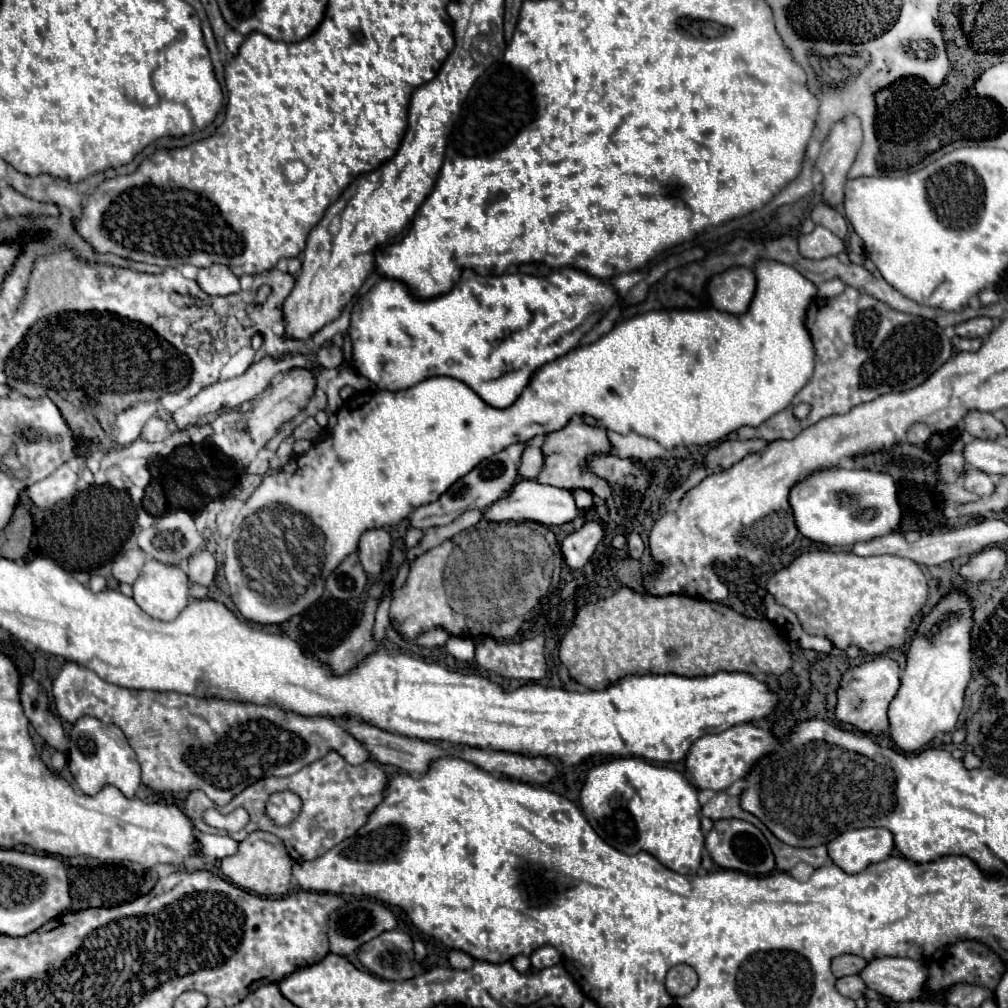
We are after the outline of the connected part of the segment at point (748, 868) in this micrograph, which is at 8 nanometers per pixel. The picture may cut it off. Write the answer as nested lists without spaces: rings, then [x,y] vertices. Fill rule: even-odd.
[[[740,819],[716,821],[712,831],[706,837],[706,849],[708,849],[710,857],[714,859],[714,863],[724,869],[742,871],[746,875],[768,875],[776,869],[774,855],[770,851],[766,837],[762,835],[762,831],[758,827],[754,827],[748,821],[740,821]]]

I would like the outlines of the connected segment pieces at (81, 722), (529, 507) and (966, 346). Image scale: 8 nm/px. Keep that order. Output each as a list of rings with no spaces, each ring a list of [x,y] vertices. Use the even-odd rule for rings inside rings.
[[[80,717],[70,731],[72,745],[68,749],[68,767],[82,793],[98,793],[104,785],[116,785],[126,797],[134,797],[140,785],[140,765],[126,735],[116,725],[102,725],[96,717]]]
[[[520,479],[506,497],[488,505],[482,515],[486,521],[494,521],[494,523],[500,523],[500,521],[536,521],[536,523],[544,523],[544,525],[562,525],[562,523],[574,521],[580,513],[578,513],[576,503],[572,499],[572,493],[568,489],[542,485],[542,483],[530,481],[530,479]]]
[[[952,337],[952,343],[958,351],[976,351],[982,345],[980,339],[964,339],[964,337]]]

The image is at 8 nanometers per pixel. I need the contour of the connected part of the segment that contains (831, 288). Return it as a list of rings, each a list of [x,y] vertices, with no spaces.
[[[836,277],[836,279],[824,281],[822,285],[818,285],[818,295],[820,295],[820,297],[836,297],[836,295],[840,295],[844,289],[846,289],[844,281]]]

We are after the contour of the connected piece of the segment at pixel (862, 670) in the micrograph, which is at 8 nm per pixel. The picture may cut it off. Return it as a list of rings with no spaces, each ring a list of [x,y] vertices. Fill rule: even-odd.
[[[876,657],[856,667],[850,667],[842,675],[842,681],[838,687],[838,703],[834,709],[836,719],[864,733],[888,731],[888,705],[896,697],[898,687],[900,687],[900,667],[890,657]]]

